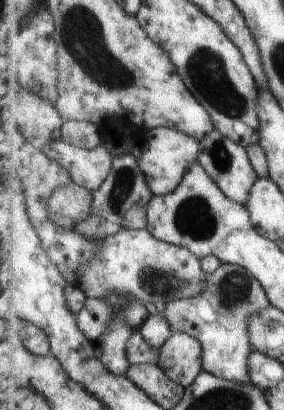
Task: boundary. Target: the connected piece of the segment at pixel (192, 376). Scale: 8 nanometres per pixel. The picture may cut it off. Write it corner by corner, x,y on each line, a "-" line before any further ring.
176,333
160,349
160,361
173,381
189,388
205,371
203,342
192,335

